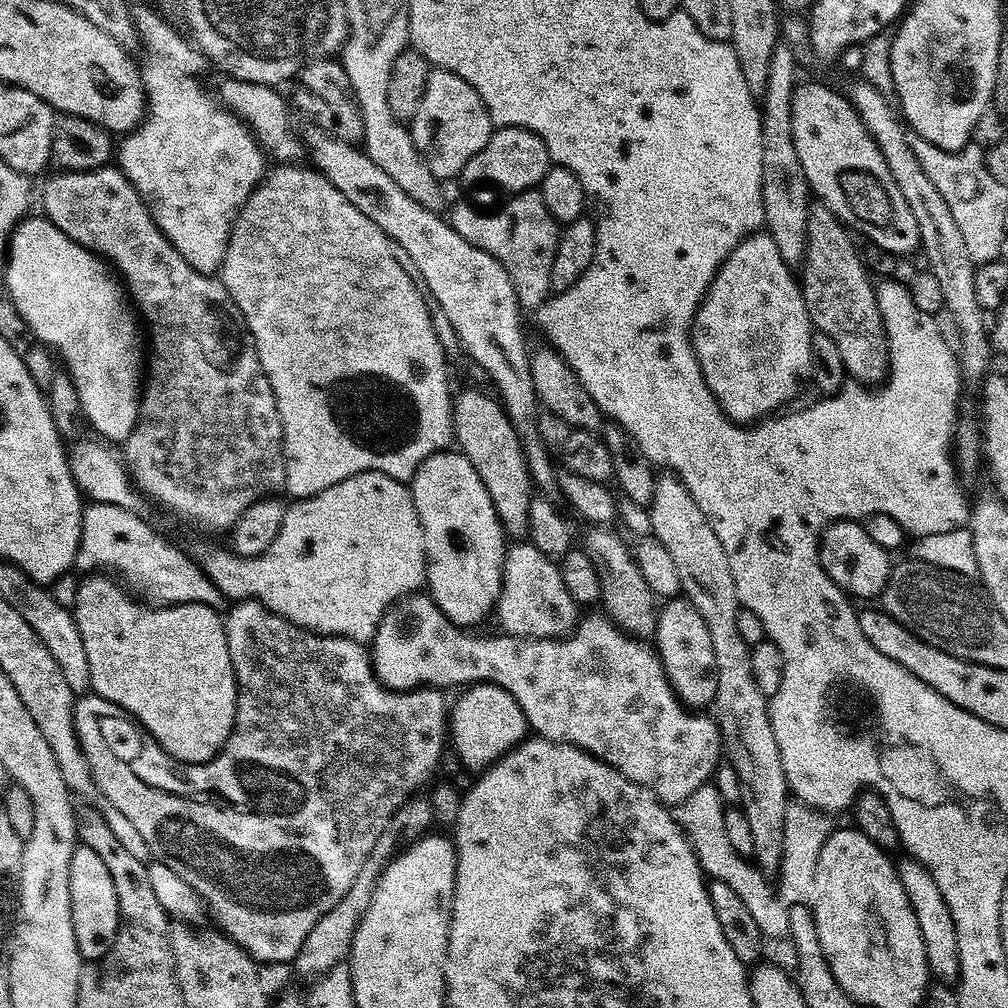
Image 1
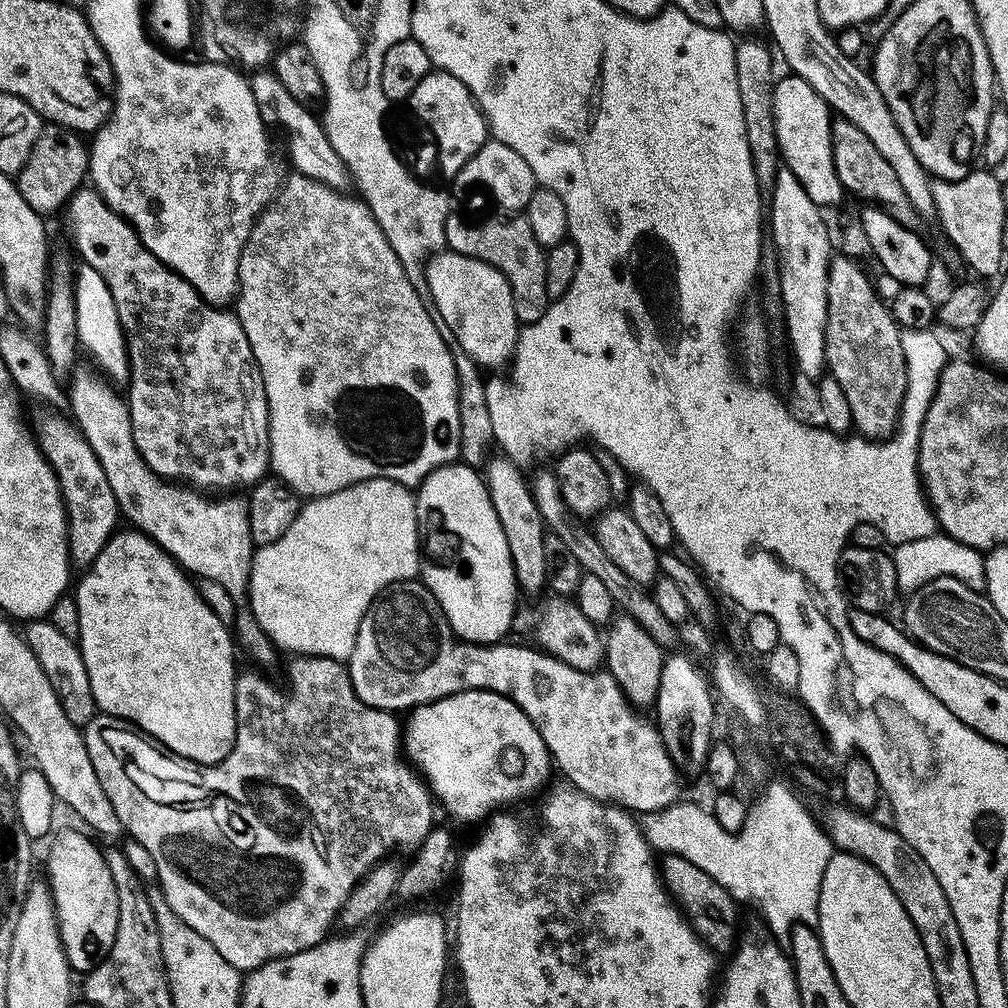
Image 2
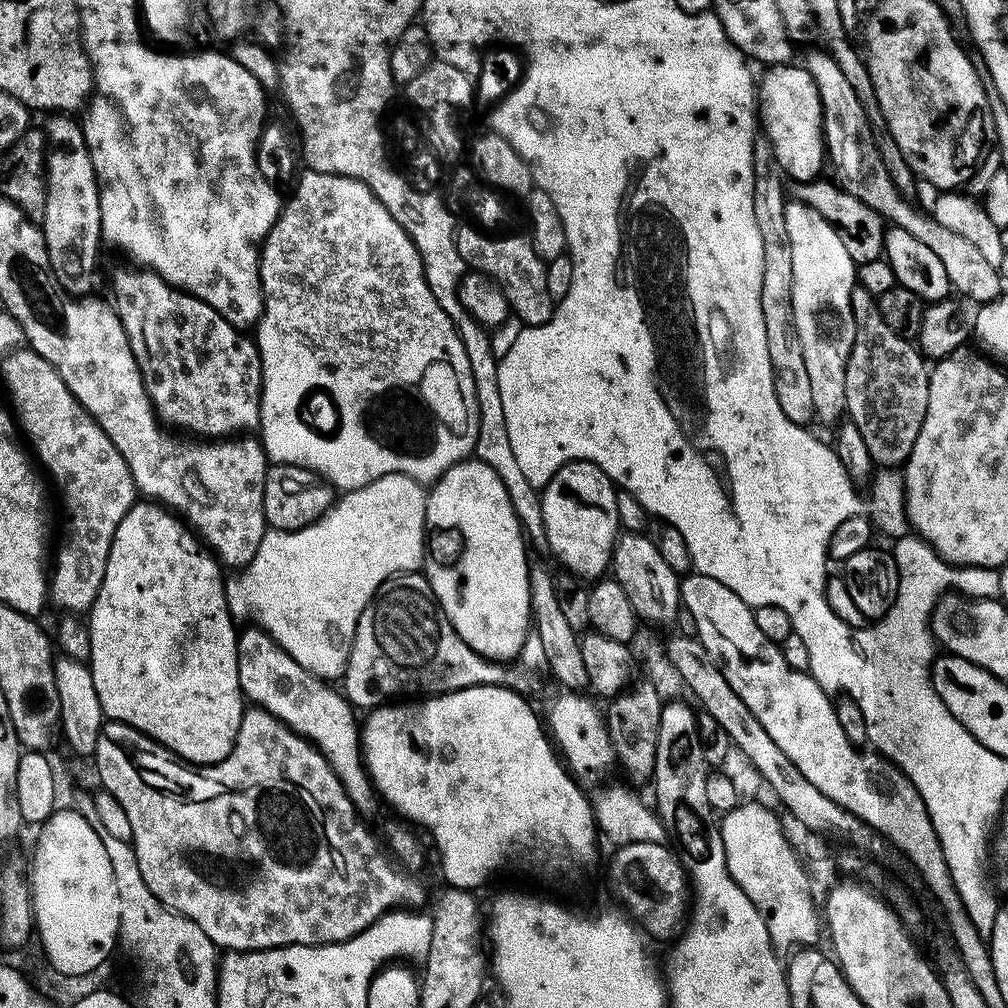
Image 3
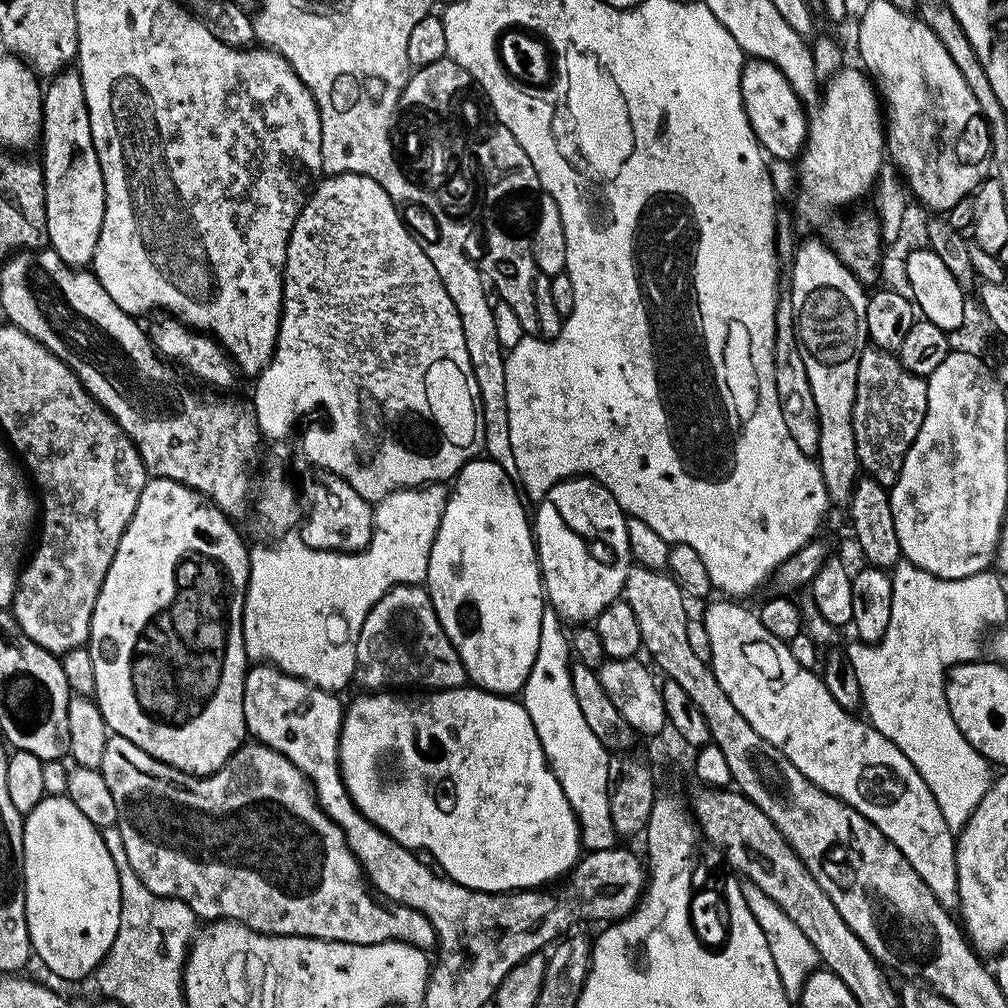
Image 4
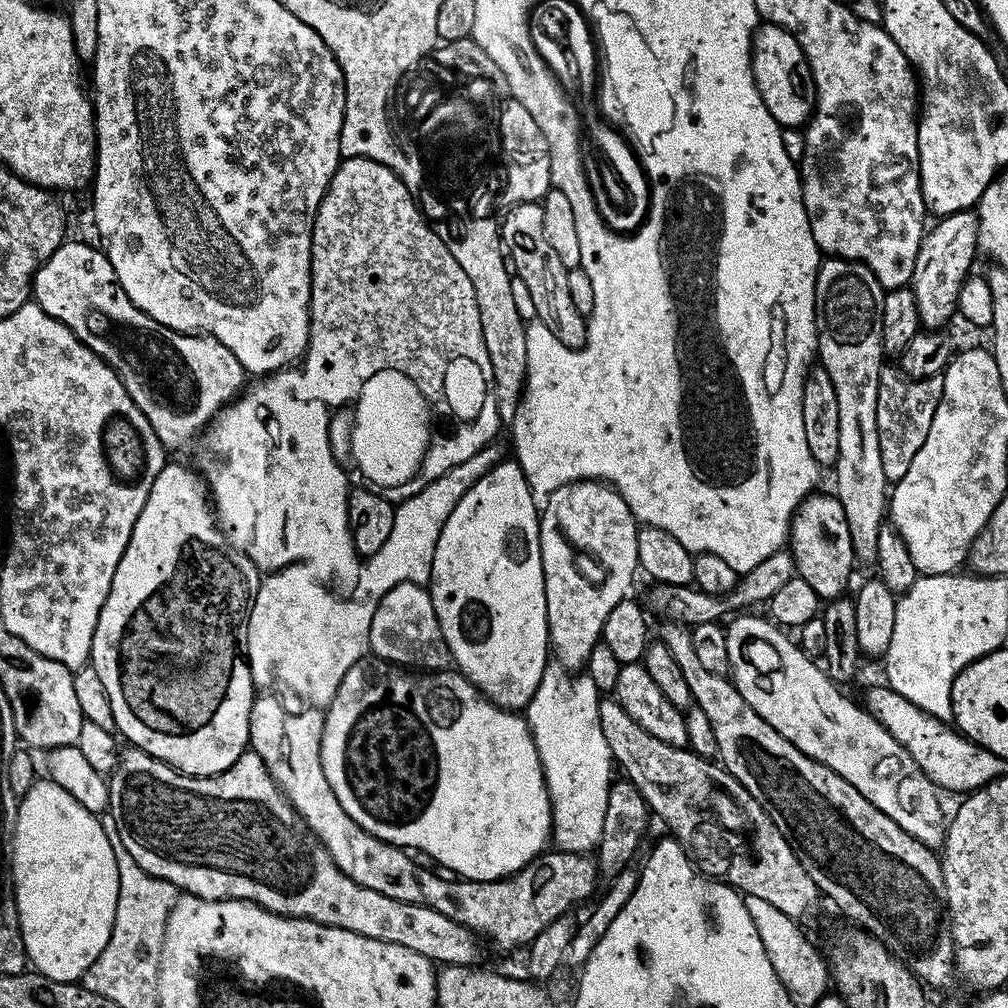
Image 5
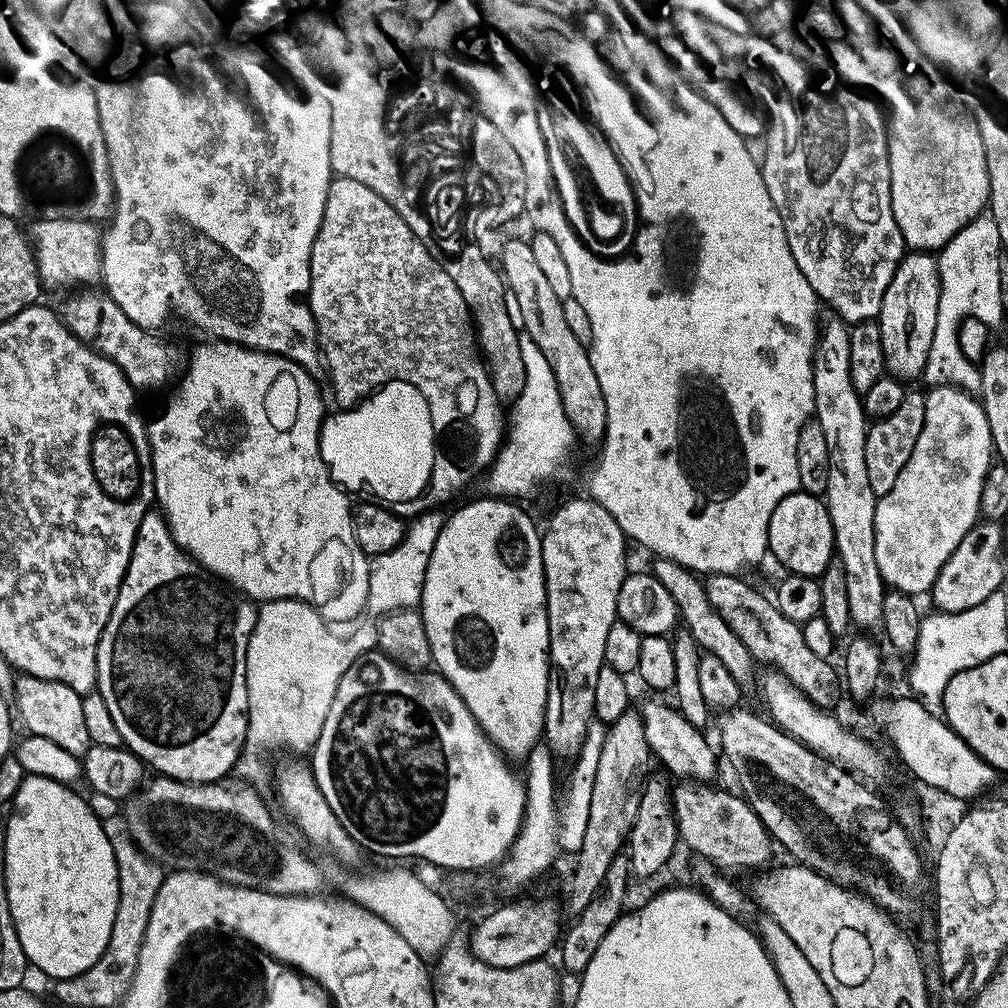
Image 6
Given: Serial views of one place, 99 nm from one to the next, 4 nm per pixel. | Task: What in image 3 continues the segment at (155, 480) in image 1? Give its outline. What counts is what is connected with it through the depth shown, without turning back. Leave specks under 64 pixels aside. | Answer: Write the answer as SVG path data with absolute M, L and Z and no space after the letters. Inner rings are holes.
M135 267L120 268L112 276L112 298L110 304L115 309L118 319L125 330L125 336L128 339L128 348L132 352L132 357L136 359L136 365L140 371L140 377L144 383L144 392L148 396L148 400L152 403L152 407L159 419L165 425L173 424L176 428L181 428L184 432L193 432L196 438L232 438L237 434L248 434L251 430L260 427L260 351L256 349L255 339L248 340L243 331L234 327L230 322L226 322L226 318L222 318L214 309L206 302L202 302L197 296L191 296L179 288L172 287L151 270L137 271Z

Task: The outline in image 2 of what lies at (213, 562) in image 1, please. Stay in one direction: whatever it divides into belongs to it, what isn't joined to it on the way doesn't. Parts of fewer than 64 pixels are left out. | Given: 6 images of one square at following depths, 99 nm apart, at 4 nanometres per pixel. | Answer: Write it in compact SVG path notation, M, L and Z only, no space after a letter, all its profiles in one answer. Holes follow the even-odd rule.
M363 480L354 486L346 486L334 494L309 499L301 507L294 522L290 522L290 526L279 538L269 544L261 544L255 549L252 557L252 573L248 582L248 601L252 607L254 618L258 618L262 630L272 639L272 643L277 649L283 650L285 648L288 654L325 656L344 662L354 650L358 626L372 601L391 584L399 584L402 580L413 579L421 571L421 568L422 545L420 529L416 527L416 498L413 489L393 480Z

